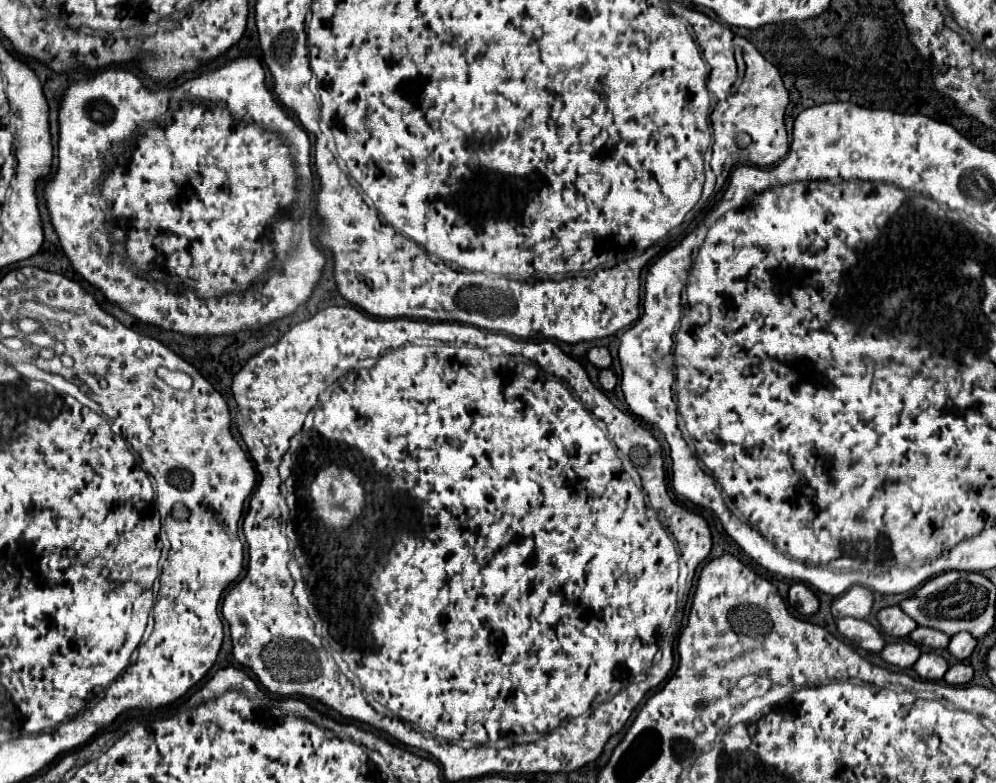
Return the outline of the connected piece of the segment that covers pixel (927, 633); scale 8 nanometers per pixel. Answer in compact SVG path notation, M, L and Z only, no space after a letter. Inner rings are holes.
M918 627L914 629L910 635L908 635L910 641L914 643L920 643L920 645L926 645L926 647L932 647L932 649L938 649L938 647L948 647L950 643L950 637L946 633L940 633L932 627Z

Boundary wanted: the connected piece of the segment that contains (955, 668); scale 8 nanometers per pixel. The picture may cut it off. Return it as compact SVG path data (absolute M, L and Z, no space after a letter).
M954 663L944 675L944 681L948 685L966 685L972 677L974 677L974 669L970 663Z

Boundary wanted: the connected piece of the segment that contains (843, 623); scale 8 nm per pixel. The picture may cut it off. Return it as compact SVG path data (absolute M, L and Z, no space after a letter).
M844 617L844 619L838 619L836 625L838 625L838 631L840 631L846 639L854 641L858 647L862 647L862 649L866 649L866 651L880 653L880 651L884 649L884 645L886 645L882 633L880 633L874 625L870 625L868 621L864 621L864 619Z

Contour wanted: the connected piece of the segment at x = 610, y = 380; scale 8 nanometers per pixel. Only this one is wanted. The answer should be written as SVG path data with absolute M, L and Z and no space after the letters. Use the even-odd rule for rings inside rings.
M602 369L598 381L600 381L600 385L602 385L604 391L614 391L614 387L616 387L616 373L612 369L608 369L608 371Z

